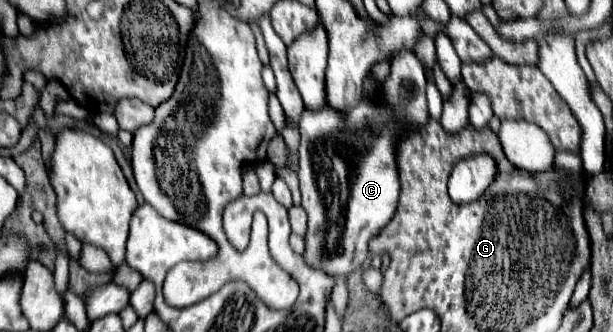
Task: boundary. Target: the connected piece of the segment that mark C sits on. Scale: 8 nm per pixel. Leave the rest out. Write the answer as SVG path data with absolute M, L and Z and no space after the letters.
M404 53L392 59L392 73L382 83L382 103L368 105L360 103L352 109L352 117L336 117L332 109L304 109L298 121L300 127L300 193L302 207L308 213L308 231L304 237L304 263L314 269L320 269L328 275L348 275L358 269L368 257L368 241L376 237L380 229L392 219L396 209L400 181L396 179L396 141L404 127L420 127L428 119L424 69L418 65L418 59L412 53Z

